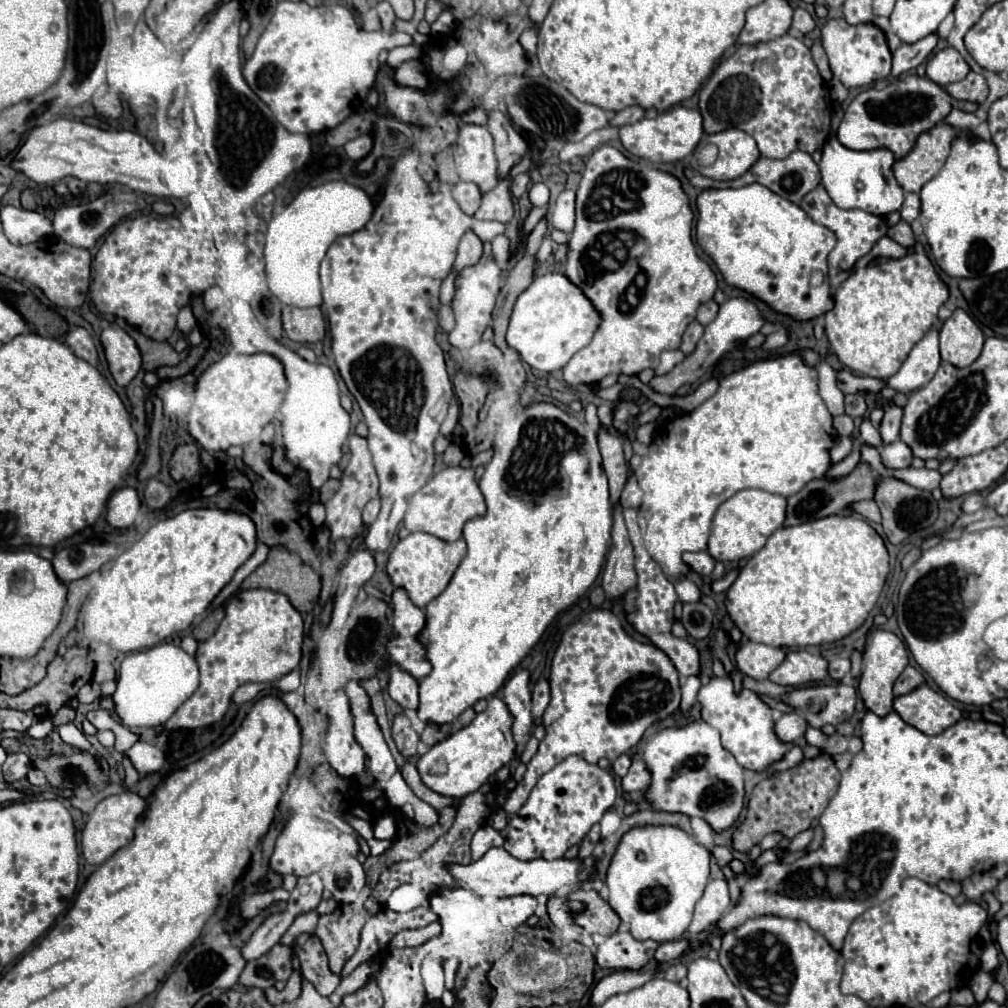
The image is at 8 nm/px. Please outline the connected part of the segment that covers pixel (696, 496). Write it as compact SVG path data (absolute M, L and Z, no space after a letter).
M799 355L757 361L719 381L717 393L691 413L683 413L661 425L649 445L649 455L637 467L635 477L643 489L643 507L647 519L645 545L655 561L661 563L667 577L685 575L689 567L681 555L685 551L707 549L709 525L717 507L741 489L763 489L783 497L801 491L811 479L821 479L831 467L829 447L835 439L831 413L817 389L817 371L807 367Z

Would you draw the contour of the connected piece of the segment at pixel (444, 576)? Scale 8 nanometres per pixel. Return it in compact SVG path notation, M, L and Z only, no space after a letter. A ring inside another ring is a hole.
M401 529L398 532L398 543L393 547L391 555L389 555L389 561L387 561L387 567L385 567L385 573L389 575L393 587L403 587L411 599L411 603L415 603L419 609L423 609L429 601L433 601L437 595L441 595L447 587L447 583L451 581L455 569L459 567L461 559L465 557L467 553L467 545L463 539L455 541L455 543L447 543L447 541L441 541L437 539L435 535L429 535L429 533L423 533L423 531L409 531L405 537L399 535Z

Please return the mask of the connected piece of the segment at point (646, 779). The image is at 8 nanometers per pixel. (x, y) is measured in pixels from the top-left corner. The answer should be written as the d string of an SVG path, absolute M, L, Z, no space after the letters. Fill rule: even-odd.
M635 759L635 761L631 763L629 773L627 773L627 775L623 777L623 781L621 781L621 785L623 785L623 789L625 789L627 793L647 789L649 783L651 783L651 773L647 771L647 767L645 767L645 763L643 763L641 759Z

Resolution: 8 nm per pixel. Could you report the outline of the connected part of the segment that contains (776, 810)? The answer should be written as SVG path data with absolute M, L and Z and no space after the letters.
M819 753L811 761L803 759L801 765L763 779L749 795L745 821L733 831L733 849L749 853L769 833L781 833L783 837L793 839L801 831L807 831L829 805L839 787L839 779L841 771L835 767L835 761L829 753Z

